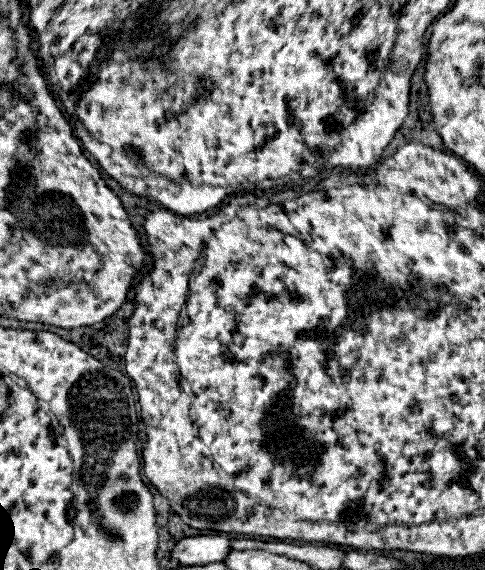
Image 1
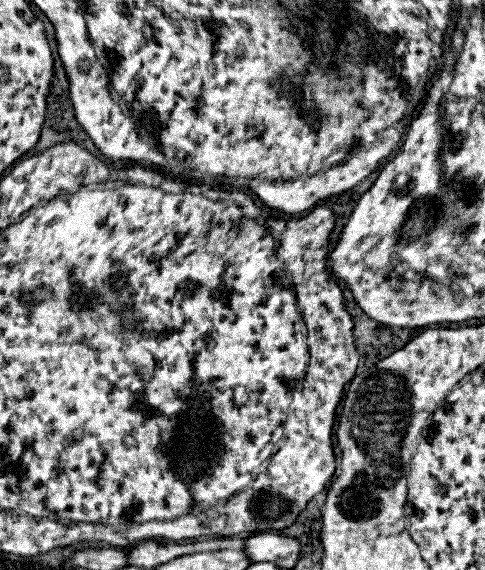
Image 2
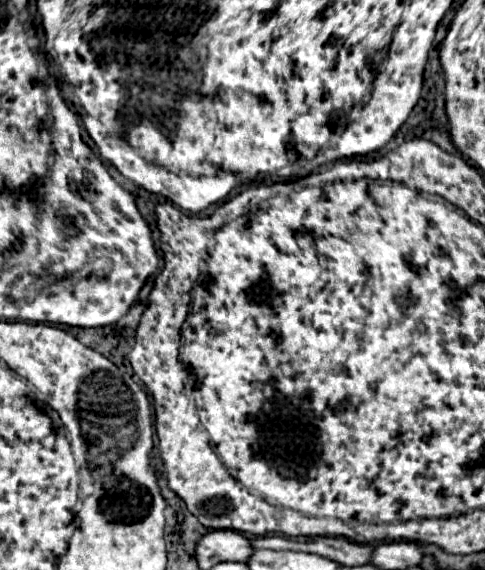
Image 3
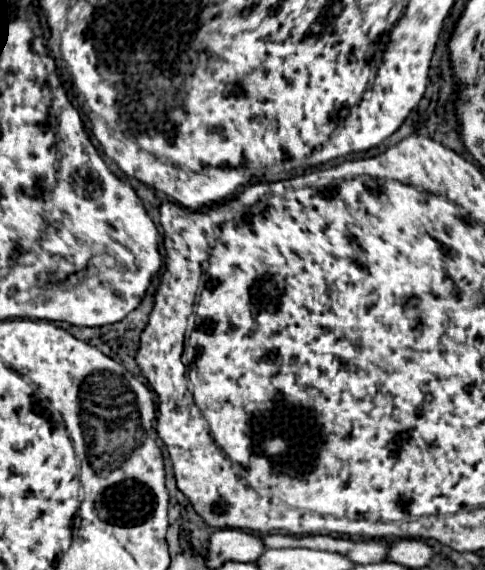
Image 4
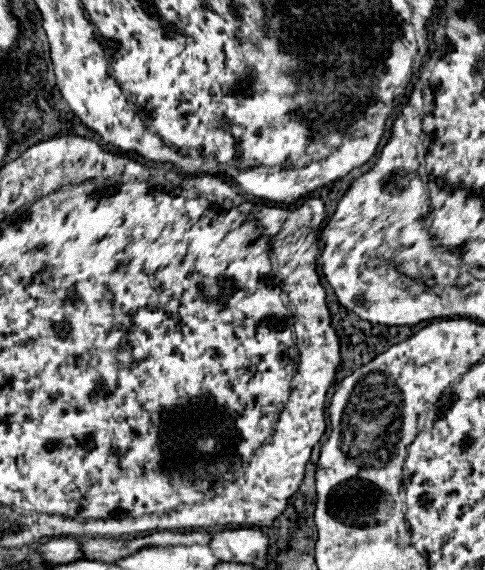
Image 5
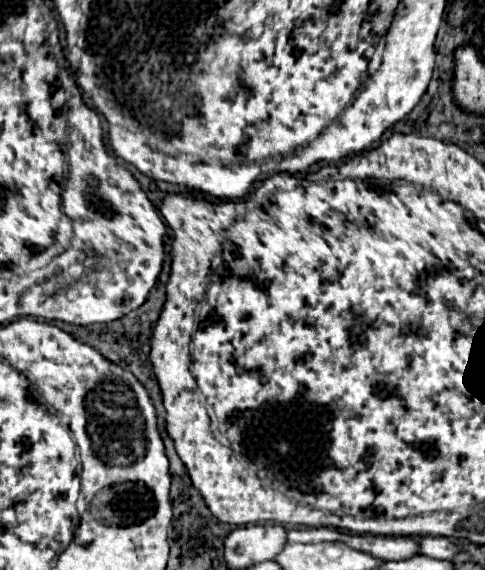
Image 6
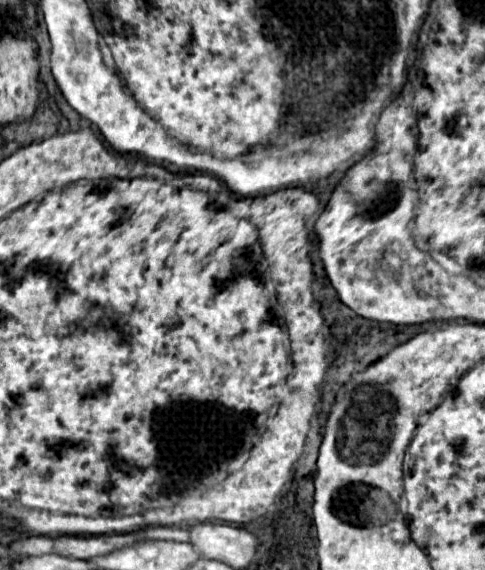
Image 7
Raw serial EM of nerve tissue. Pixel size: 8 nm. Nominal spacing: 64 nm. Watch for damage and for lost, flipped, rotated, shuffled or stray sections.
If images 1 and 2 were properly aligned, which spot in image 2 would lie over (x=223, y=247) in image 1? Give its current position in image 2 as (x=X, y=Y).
(x=261, y=247)

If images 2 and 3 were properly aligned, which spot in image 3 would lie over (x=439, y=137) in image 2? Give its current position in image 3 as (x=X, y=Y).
(x=45, y=137)

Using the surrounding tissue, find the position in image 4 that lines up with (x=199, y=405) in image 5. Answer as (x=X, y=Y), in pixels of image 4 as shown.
(x=285, y=405)

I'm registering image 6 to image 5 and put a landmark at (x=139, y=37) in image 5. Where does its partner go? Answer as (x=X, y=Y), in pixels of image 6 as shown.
(x=345, y=37)

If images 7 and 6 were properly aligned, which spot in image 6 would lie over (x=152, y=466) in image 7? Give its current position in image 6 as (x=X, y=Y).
(x=332, y=466)

